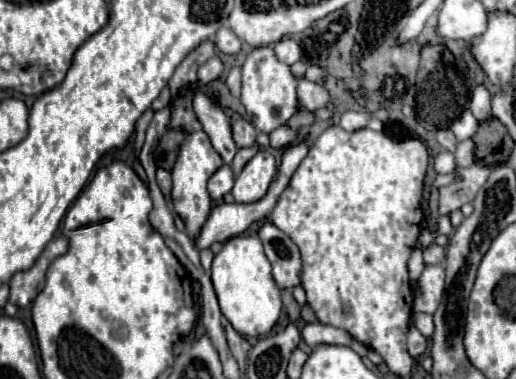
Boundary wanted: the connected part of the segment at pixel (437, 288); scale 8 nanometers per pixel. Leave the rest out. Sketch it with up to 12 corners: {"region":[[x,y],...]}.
{"region":[[425,266],[413,312],[433,314],[445,288],[443,266]]}

